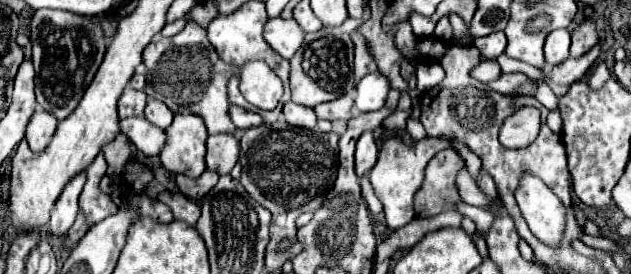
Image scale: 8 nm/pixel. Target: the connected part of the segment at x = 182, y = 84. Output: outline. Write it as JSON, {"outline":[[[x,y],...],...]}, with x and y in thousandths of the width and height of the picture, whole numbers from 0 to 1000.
{"outline":[[[296,77],[287,120],[265,142],[255,135],[249,150],[239,150],[236,172],[227,186],[227,230],[233,245],[230,339],[236,354],[258,369],[274,412],[296,398],[306,420],[322,427],[331,493],[379,485],[376,464],[366,449],[360,354],[360,296],[369,274],[369,237],[360,237],[347,215],[319,91],[312,91],[309,77]]]}

